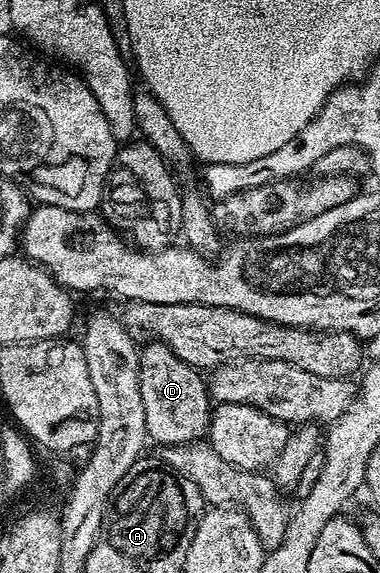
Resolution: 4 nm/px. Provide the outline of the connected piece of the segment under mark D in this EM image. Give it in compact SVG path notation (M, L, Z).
M151 341L147 343L147 348L143 347L139 351L139 370L140 374L140 394L141 401L144 403L144 418L145 418L145 428L147 437L154 443L154 441L158 442L157 445L160 446L174 446L176 444L188 444L199 441L203 439L207 435L207 430L210 425L210 416L212 411L212 400L209 396L209 389L205 379L201 378L203 376L197 369L191 367L190 364L184 363L182 359L176 358L174 354L172 354L169 347L166 344L161 344L158 341Z

